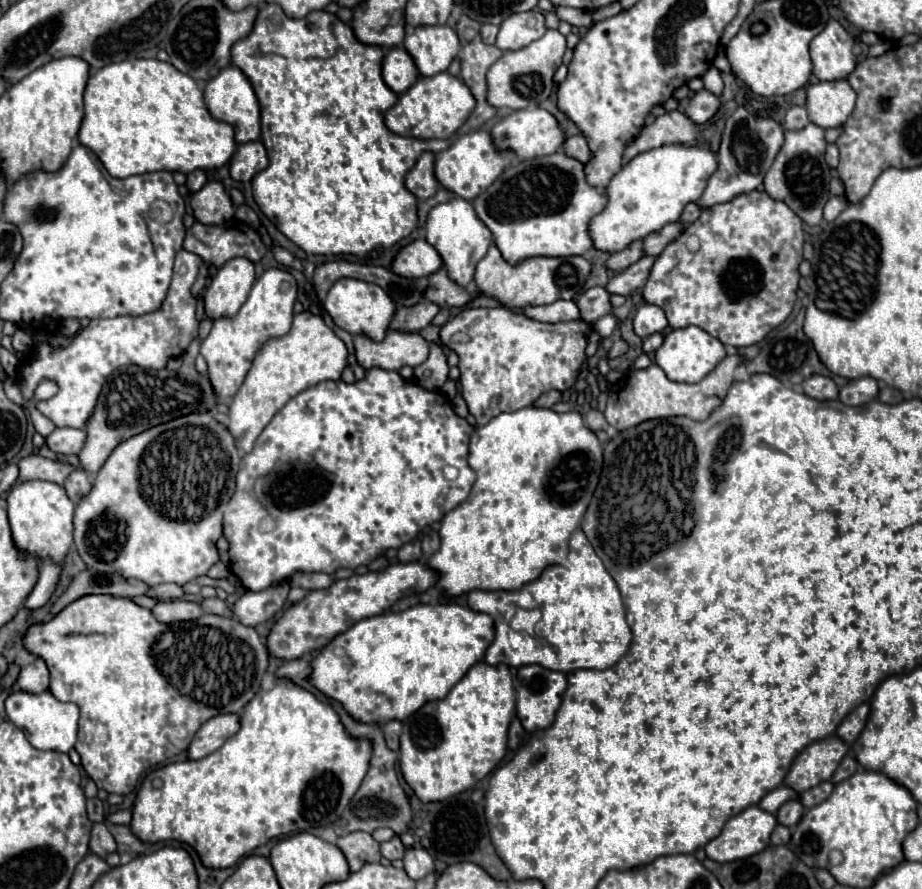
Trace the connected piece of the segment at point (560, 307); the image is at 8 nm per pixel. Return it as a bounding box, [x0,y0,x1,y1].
[523,300,581,322]

